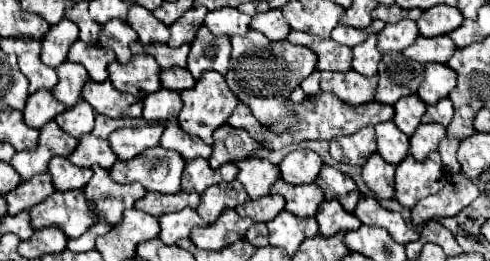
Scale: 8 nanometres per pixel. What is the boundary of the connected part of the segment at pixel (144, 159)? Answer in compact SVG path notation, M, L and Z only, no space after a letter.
M151 147L133 157L131 161L117 161L109 175L119 183L141 183L147 191L157 193L179 193L181 191L181 173L185 159L163 147Z

